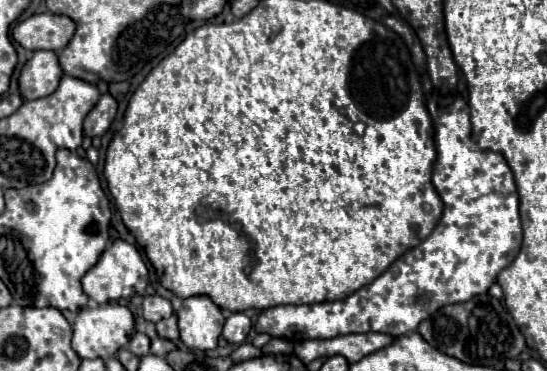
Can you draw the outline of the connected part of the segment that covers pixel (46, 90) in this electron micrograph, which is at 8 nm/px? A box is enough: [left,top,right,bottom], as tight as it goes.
[19,51,63,101]

